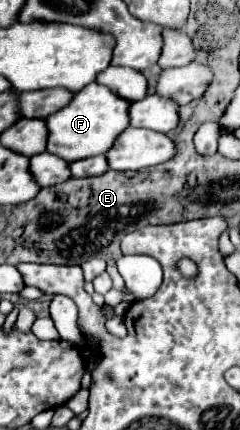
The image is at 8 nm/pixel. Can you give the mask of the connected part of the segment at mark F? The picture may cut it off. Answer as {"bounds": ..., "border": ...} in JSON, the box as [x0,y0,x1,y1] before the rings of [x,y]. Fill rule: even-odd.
{"bounds":[45,83,129,161],"border":[[[89,83],[87,87],[77,91],[63,109],[51,113],[45,119],[49,131],[47,151],[65,161],[105,153],[113,145],[115,137],[129,125],[127,109],[129,109],[129,101],[117,97],[115,93],[111,93],[107,87],[99,83]]]}

